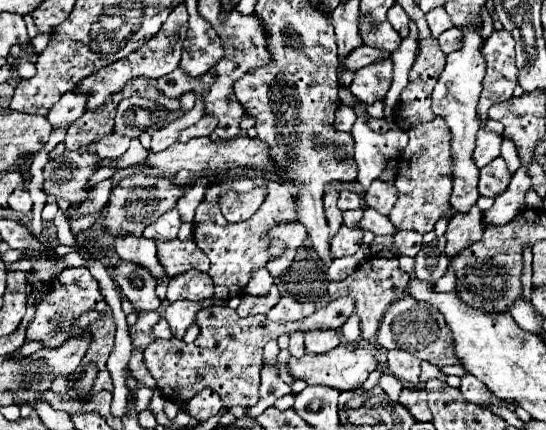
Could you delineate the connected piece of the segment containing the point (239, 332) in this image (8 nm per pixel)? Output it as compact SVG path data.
M336 298L326 308L316 310L312 316L300 322L270 322L264 314L240 318L227 306L212 306L197 314L200 334L192 344L186 344L180 338L158 338L144 350L144 362L164 398L174 404L186 404L194 394L204 388L210 388L220 394L226 408L248 408L254 406L260 398L258 388L262 372L262 348L268 340L276 340L280 334L290 334L296 330L338 330L352 314L354 302L350 298Z

